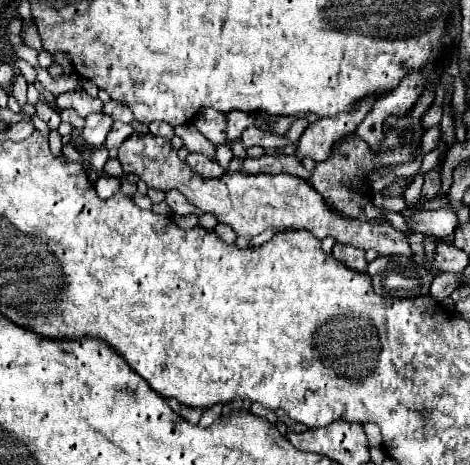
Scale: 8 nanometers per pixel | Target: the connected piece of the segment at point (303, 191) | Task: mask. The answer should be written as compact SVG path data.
M134 133L130 139L126 139L120 149L118 149L118 159L122 163L124 175L134 173L140 179L146 181L148 187L154 189L162 189L162 191L170 191L170 189L178 189L182 191L188 201L192 201L198 209L202 209L204 213L216 213L220 223L230 225L238 235L246 235L246 237L254 237L258 233L262 233L268 227L278 227L278 229L308 229L314 237L318 239L326 239L326 237L334 237L338 243L344 245L354 245L360 249L376 249L380 255L406 255L410 257L410 245L408 245L408 237L404 233L400 233L398 229L394 229L390 223L384 225L374 225L370 221L360 221L360 219L352 219L352 217L342 217L332 213L326 205L324 199L302 179L294 177L294 175L248 175L244 171L236 171L236 173L224 173L218 179L204 179L200 175L196 175L188 163L180 161L176 155L176 149L172 149L170 141L164 137L154 137L154 135L144 135L144 133Z

